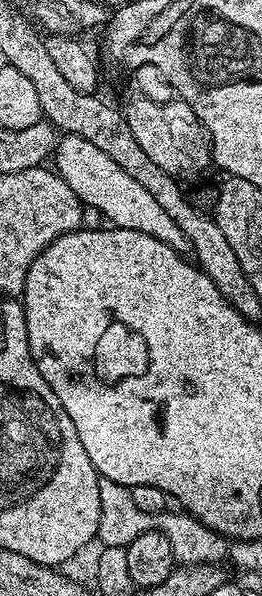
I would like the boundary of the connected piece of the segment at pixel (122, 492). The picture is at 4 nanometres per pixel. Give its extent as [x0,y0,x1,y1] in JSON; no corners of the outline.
[97,478,228,565]

